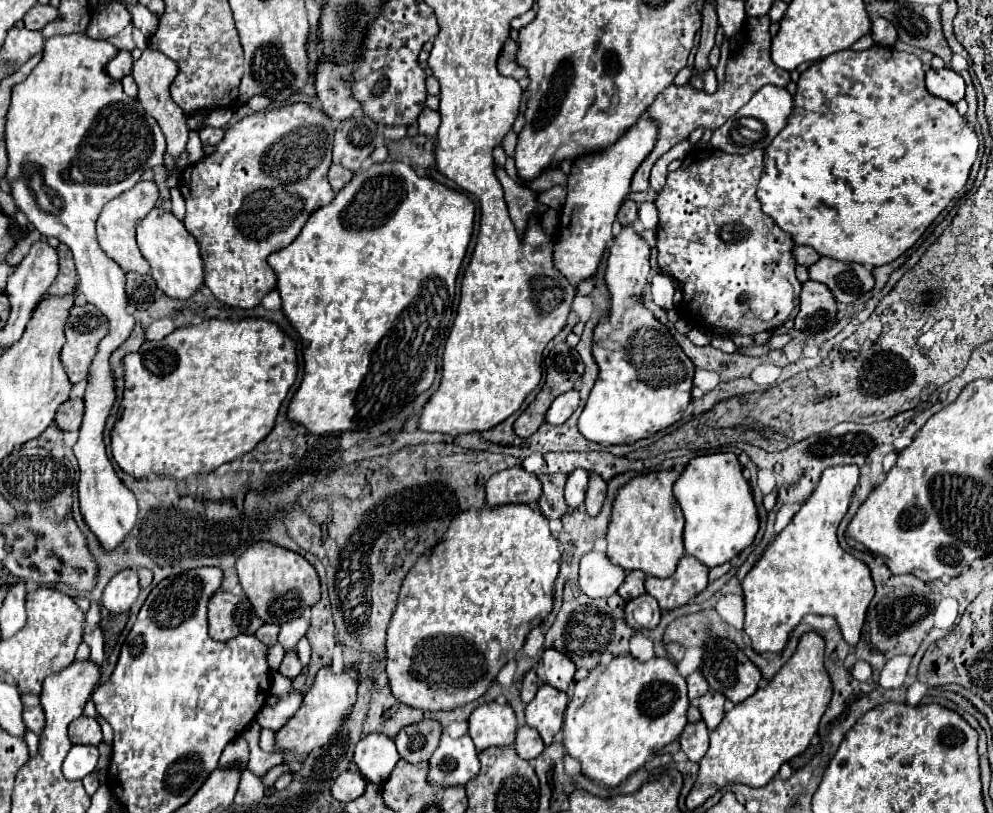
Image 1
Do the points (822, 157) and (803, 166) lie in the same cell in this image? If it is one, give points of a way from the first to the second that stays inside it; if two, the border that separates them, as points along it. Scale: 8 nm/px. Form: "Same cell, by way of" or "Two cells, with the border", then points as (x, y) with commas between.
Same cell, by way of (804, 168)

